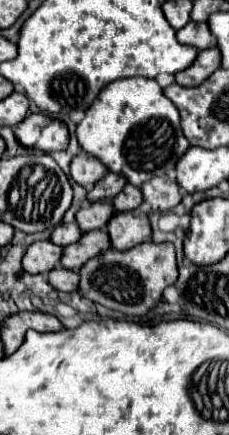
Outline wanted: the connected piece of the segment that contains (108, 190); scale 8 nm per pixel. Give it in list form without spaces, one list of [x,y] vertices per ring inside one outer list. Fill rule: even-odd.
[[[107,173],[101,181],[95,183],[95,187],[87,193],[87,201],[93,203],[93,201],[99,201],[99,199],[113,199],[123,187],[127,185],[127,179],[119,173]]]

